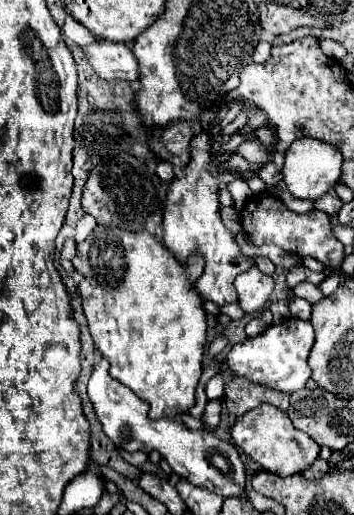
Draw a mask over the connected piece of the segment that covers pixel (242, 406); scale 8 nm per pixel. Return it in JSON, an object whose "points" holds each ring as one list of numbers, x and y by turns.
{"points":[[233,377,229,381,229,385,225,387,225,401,227,401,229,413,233,413,233,415,237,415,237,413,243,415,261,403,275,405,283,411,289,409,289,395,287,393,263,389,255,383,249,383,247,379,241,379,241,377]]}

